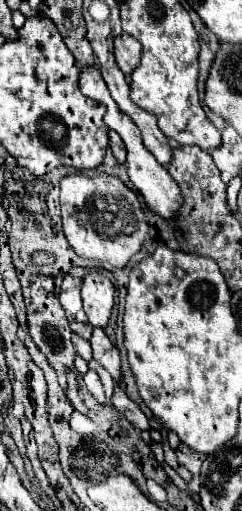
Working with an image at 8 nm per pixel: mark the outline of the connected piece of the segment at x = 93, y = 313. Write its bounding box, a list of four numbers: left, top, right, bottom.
[81,272,115,328]

